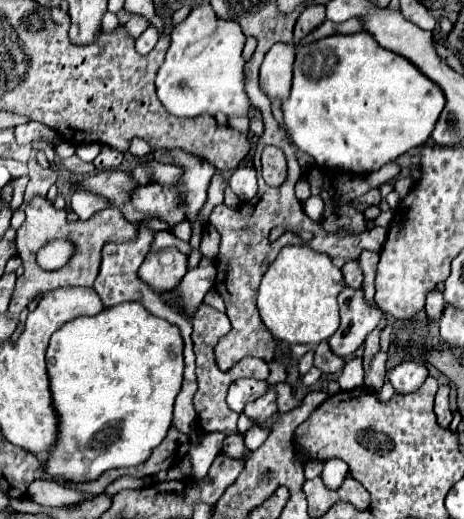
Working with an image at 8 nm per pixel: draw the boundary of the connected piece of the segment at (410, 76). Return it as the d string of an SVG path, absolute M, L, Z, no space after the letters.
M357 32L347 36L329 36L307 46L299 46L293 66L291 96L281 108L287 134L297 148L313 156L321 166L361 174L379 170L401 154L423 146L429 140L443 106L445 94L439 84L429 80L405 56L379 46L369 32Z

